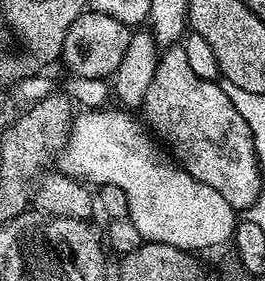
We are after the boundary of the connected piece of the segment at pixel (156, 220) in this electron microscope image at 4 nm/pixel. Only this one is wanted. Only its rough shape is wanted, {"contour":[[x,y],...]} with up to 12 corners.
{"contour":[[118,107],[85,108],[59,172],[120,187],[144,241],[179,247],[220,201]]}

